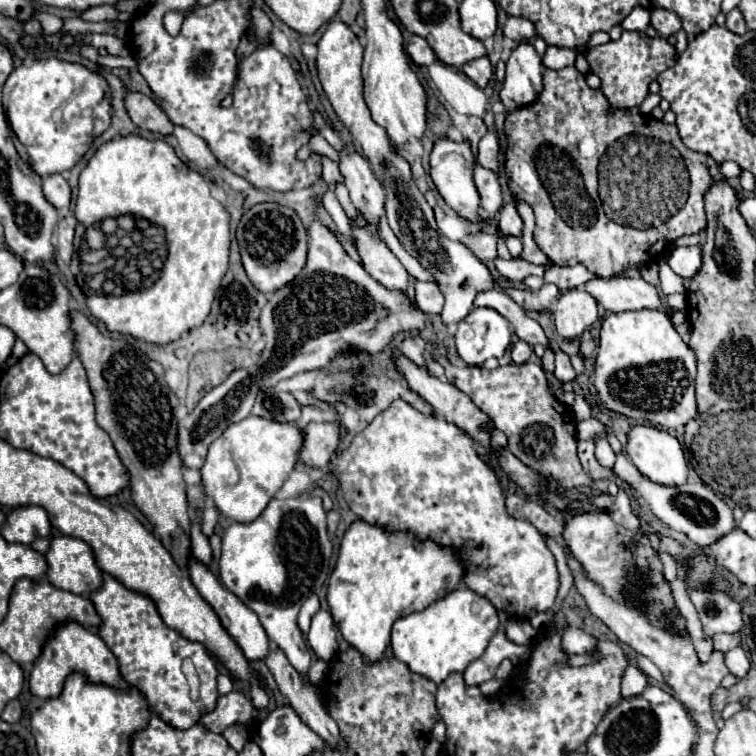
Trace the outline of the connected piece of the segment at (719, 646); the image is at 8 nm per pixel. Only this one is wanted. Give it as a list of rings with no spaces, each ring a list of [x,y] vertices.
[[[716,634],[712,636],[712,640],[714,640],[714,650],[726,652],[740,644],[740,634]]]

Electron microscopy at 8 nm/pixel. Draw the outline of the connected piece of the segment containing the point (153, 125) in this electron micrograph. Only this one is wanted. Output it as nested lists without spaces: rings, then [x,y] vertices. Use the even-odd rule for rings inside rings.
[[[128,92],[126,96],[126,110],[136,126],[142,130],[150,130],[154,134],[172,134],[174,124],[168,120],[166,112],[148,96],[140,92]]]

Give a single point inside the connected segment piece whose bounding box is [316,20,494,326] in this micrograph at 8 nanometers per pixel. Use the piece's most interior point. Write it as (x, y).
(460, 275)

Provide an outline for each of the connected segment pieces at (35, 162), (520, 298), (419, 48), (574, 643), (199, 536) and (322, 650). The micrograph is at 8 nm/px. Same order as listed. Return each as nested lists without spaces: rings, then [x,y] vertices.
[[[38,58],[30,66],[18,66],[8,76],[4,84],[4,108],[10,122],[10,128],[18,136],[20,144],[26,146],[26,156],[30,166],[44,178],[54,172],[64,172],[72,166],[76,158],[82,158],[90,144],[92,144],[92,128],[94,128],[94,106],[98,106],[104,100],[104,94],[108,92],[106,80],[98,74],[88,70],[82,64],[66,62],[60,58]]]
[[[549,283],[544,284],[544,288],[538,290],[538,292],[520,290],[520,288],[508,288],[506,294],[508,294],[516,304],[520,304],[522,308],[550,314],[550,306],[552,306],[554,300],[557,300],[560,290],[556,285]]]
[[[420,36],[410,38],[410,42],[406,44],[406,52],[410,54],[412,62],[418,64],[418,66],[428,66],[428,64],[432,64],[436,60],[436,54],[430,48],[430,44]]]
[[[568,626],[562,632],[562,652],[566,654],[588,654],[596,648],[596,638],[580,628]]]
[[[198,522],[192,524],[192,556],[204,566],[208,566],[210,560],[212,560],[212,550],[210,550],[208,538],[200,532]]]
[[[320,610],[312,618],[312,626],[308,632],[308,644],[316,652],[320,660],[330,662],[338,652],[338,632],[328,610]]]

